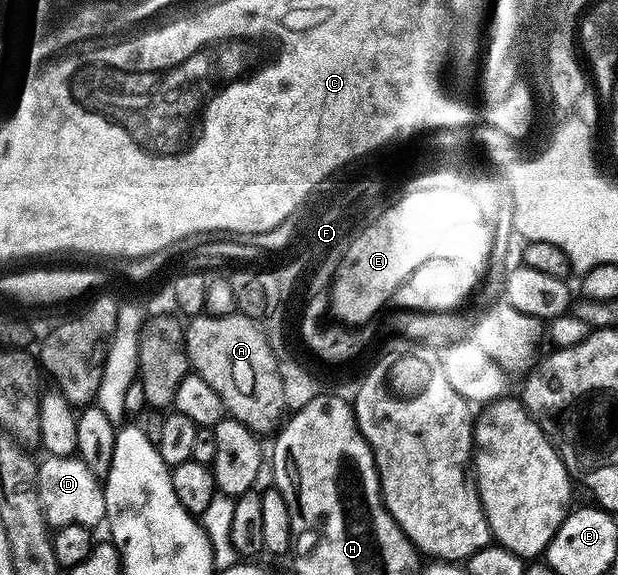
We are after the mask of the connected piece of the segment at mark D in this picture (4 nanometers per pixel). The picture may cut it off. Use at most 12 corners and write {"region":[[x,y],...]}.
{"region":[[78,455],[38,462],[47,524],[105,521],[100,478]]}

